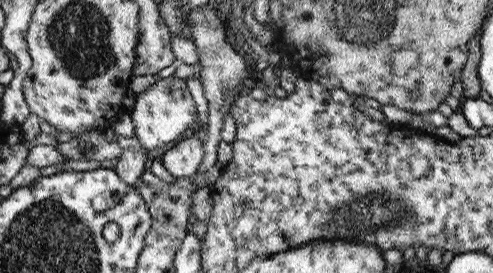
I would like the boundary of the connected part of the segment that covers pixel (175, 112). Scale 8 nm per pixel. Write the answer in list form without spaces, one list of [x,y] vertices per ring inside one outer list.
[[[171,77],[157,80],[155,85],[145,88],[145,91],[135,96],[130,114],[135,136],[152,153],[163,151],[187,137],[186,134],[197,119],[197,107],[187,91],[186,81]]]

